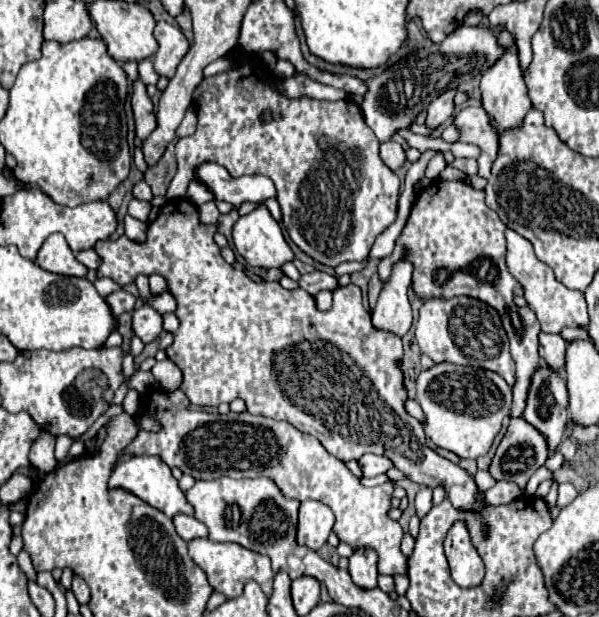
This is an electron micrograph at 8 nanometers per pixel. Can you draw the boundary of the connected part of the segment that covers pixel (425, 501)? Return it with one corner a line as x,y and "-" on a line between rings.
421,488
417,492
417,498
415,498
415,512
419,518
425,518
427,512
431,510
431,490
429,488

